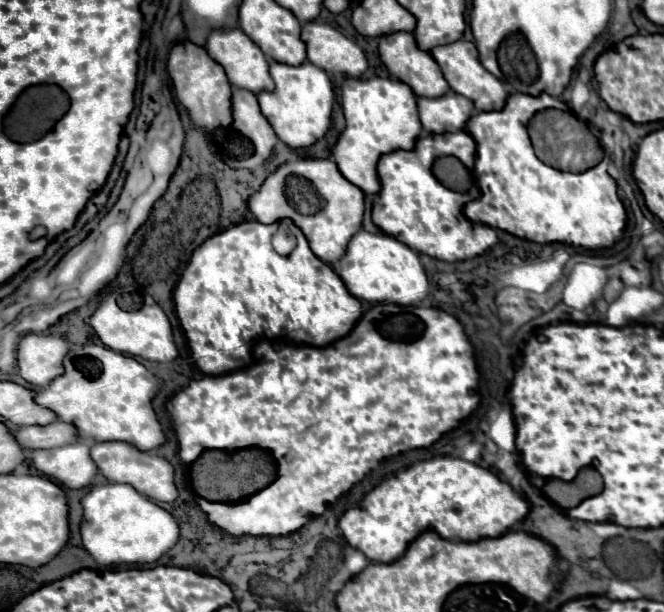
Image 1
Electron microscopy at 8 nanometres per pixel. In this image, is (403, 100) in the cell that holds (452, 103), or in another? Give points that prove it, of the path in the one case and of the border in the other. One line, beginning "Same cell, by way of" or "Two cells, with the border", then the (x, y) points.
Two cells, with the border (417, 97), (418, 116), (423, 128), (422, 134)

